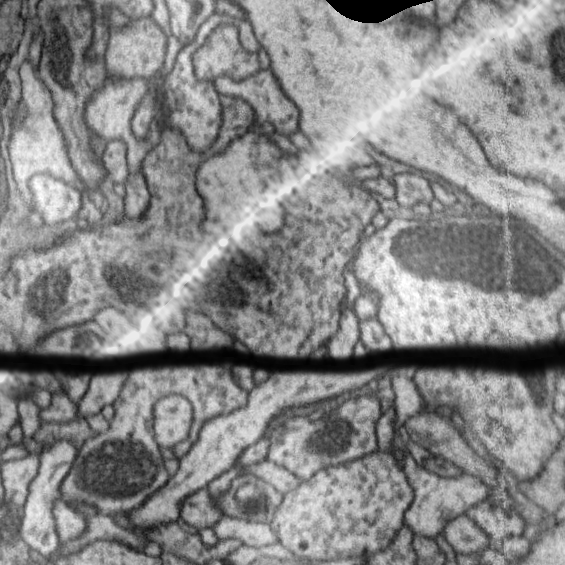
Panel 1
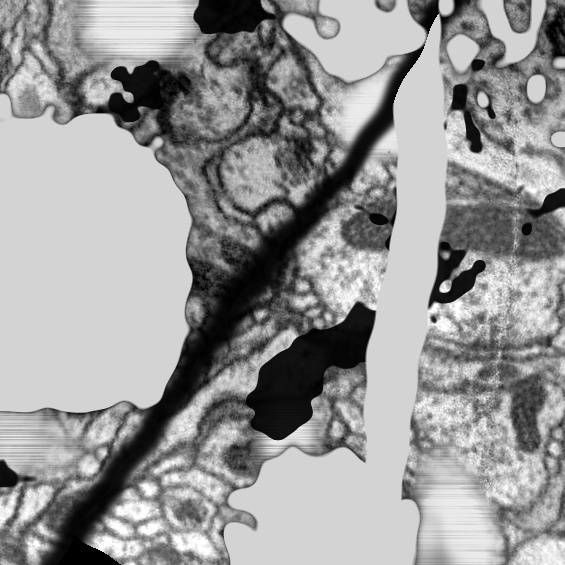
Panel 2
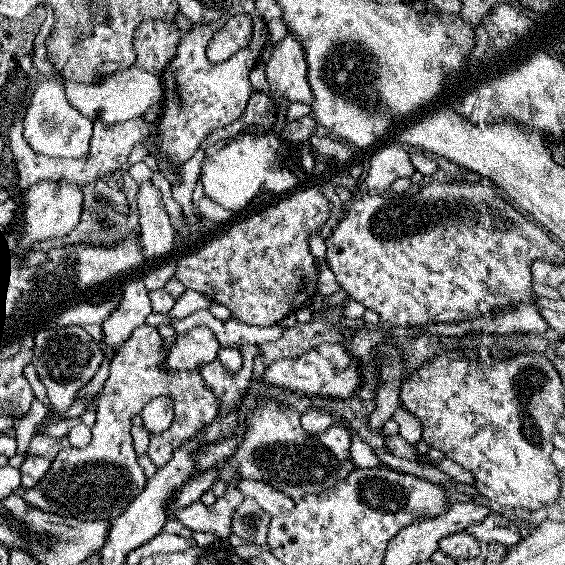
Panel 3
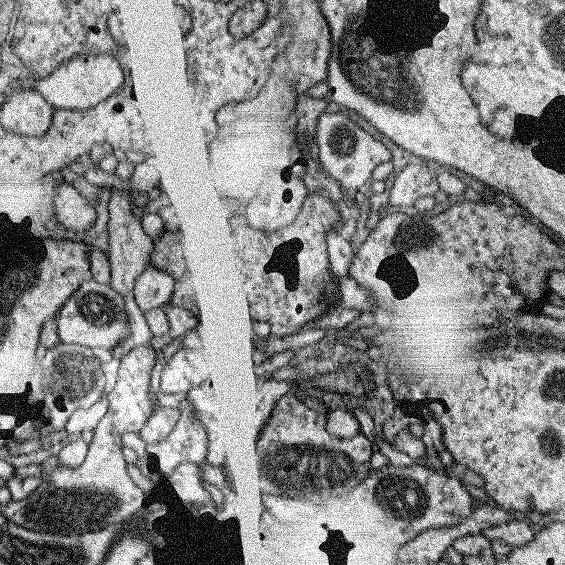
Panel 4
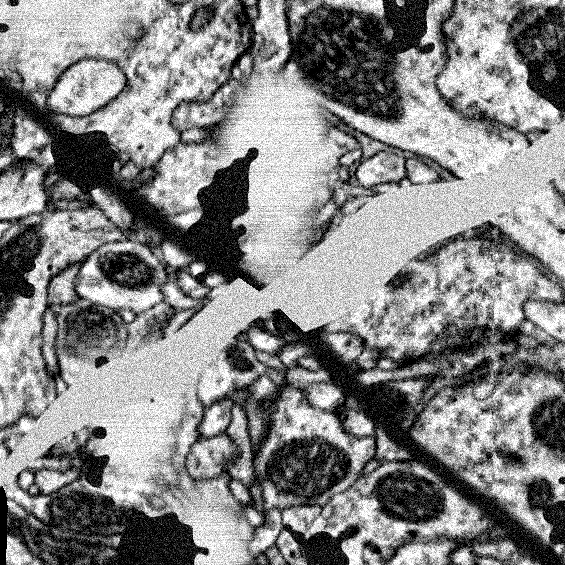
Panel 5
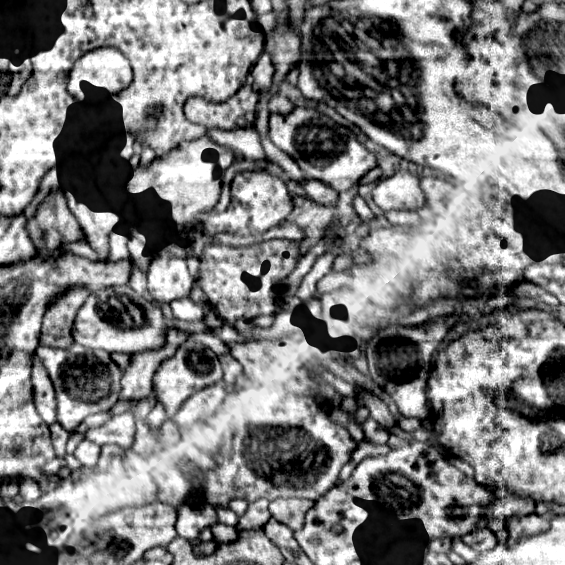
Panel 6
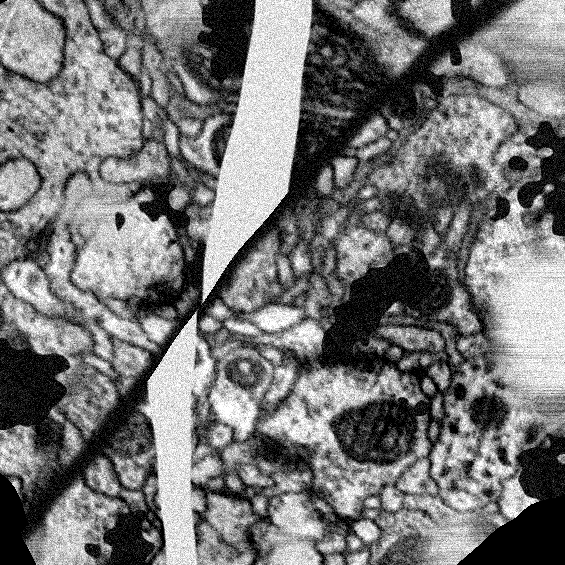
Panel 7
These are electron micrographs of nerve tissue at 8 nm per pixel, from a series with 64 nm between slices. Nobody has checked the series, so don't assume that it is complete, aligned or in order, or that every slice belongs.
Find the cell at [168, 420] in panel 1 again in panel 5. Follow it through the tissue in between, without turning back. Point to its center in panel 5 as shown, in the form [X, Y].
[216, 421]

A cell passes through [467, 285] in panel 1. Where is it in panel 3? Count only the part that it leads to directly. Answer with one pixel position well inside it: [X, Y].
[455, 252]

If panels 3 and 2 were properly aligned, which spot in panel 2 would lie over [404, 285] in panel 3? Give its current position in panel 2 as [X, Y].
[369, 288]

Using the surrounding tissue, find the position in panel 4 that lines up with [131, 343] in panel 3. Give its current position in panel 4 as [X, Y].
[130, 366]

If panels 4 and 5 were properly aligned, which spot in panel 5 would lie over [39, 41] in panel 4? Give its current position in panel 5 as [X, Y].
[44, 52]

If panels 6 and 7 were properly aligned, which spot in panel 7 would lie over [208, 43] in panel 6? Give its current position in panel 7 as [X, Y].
[91, 113]

